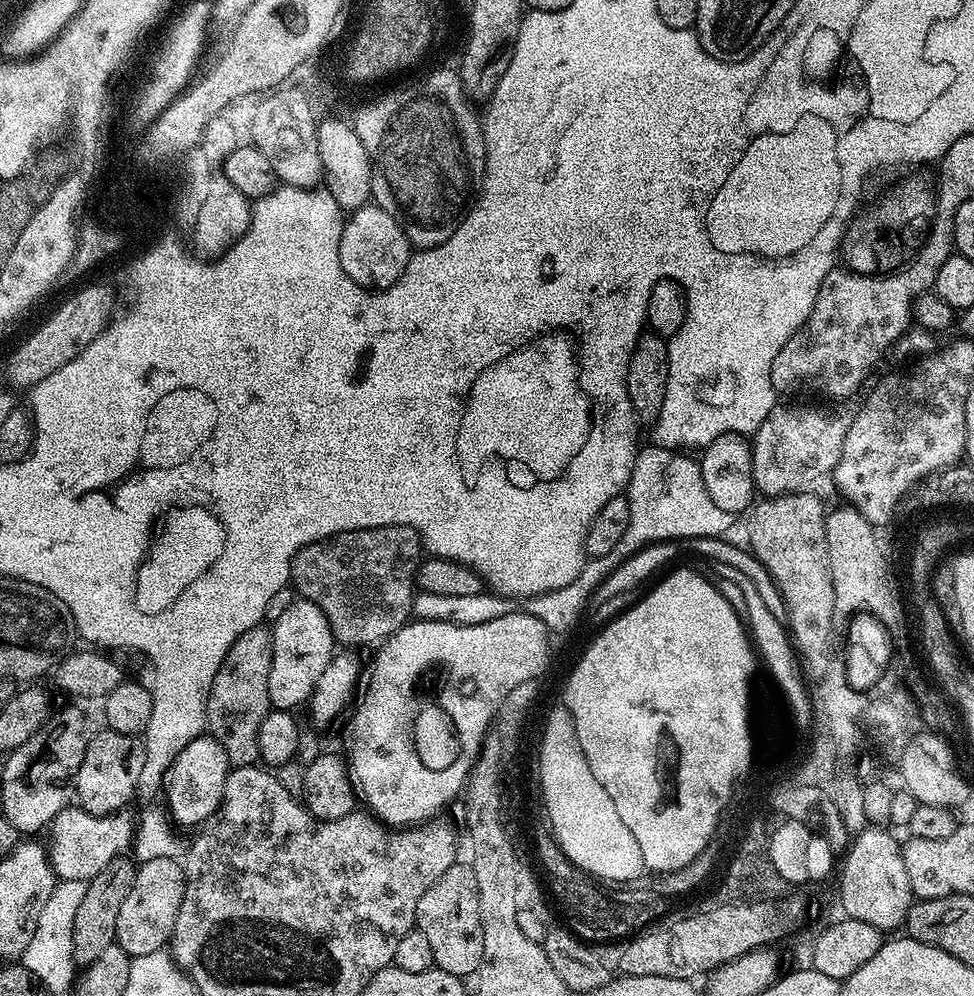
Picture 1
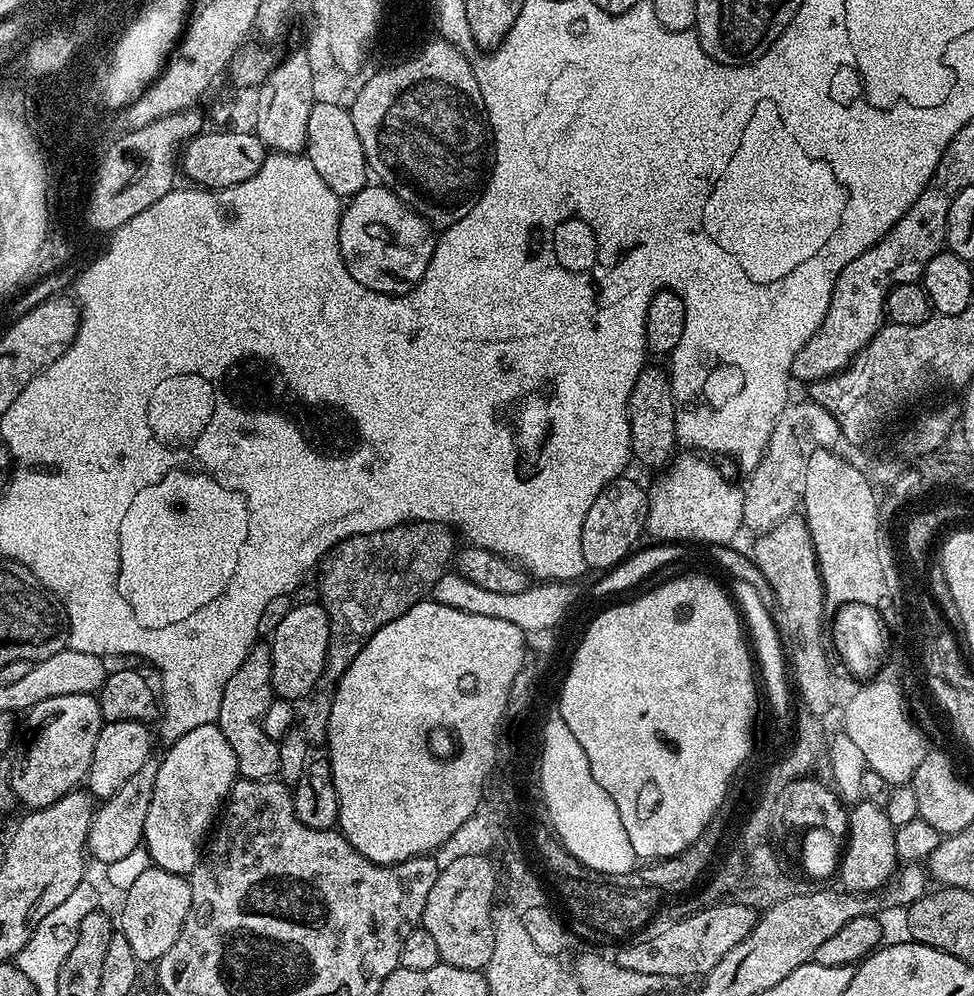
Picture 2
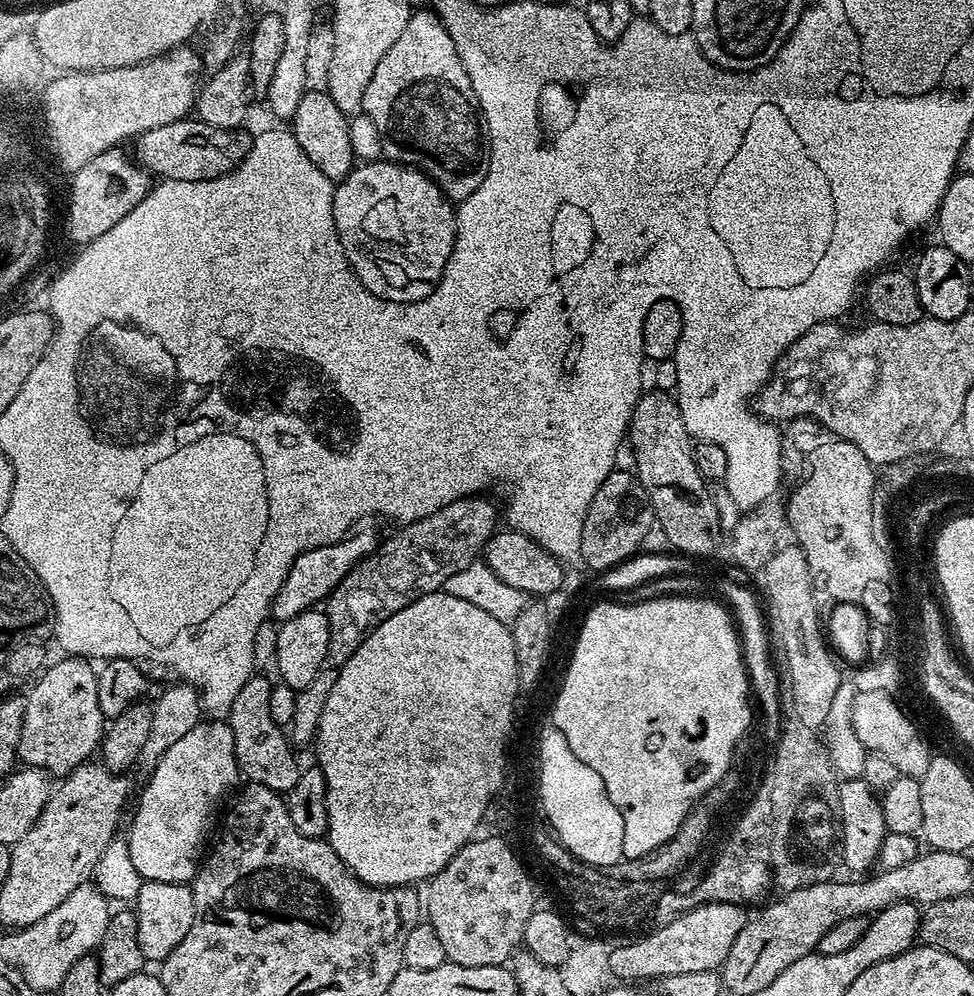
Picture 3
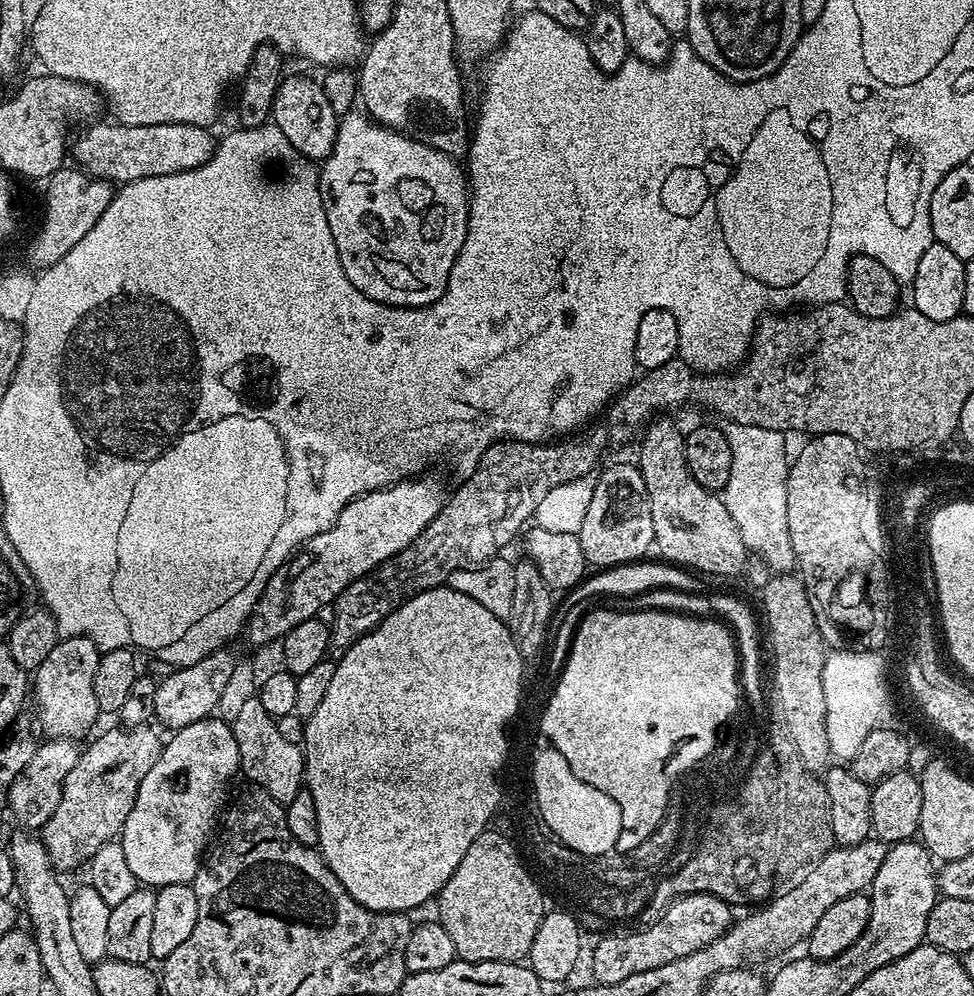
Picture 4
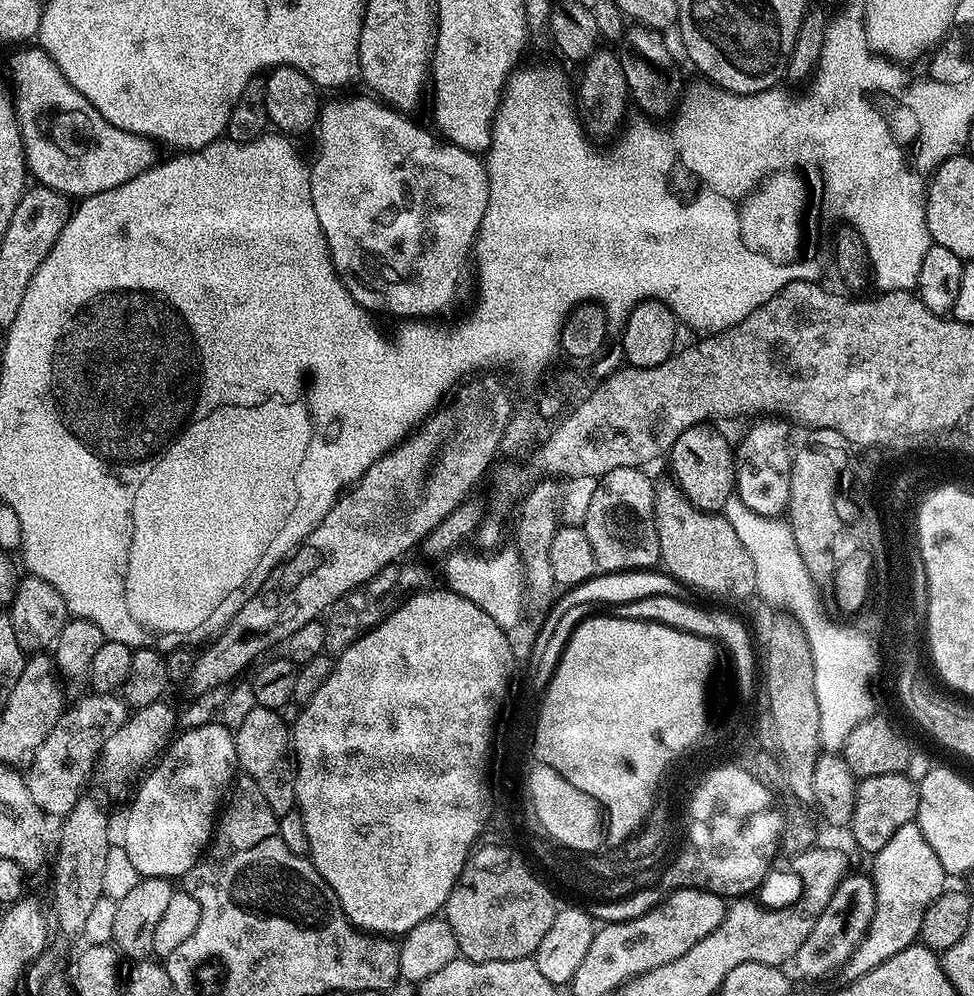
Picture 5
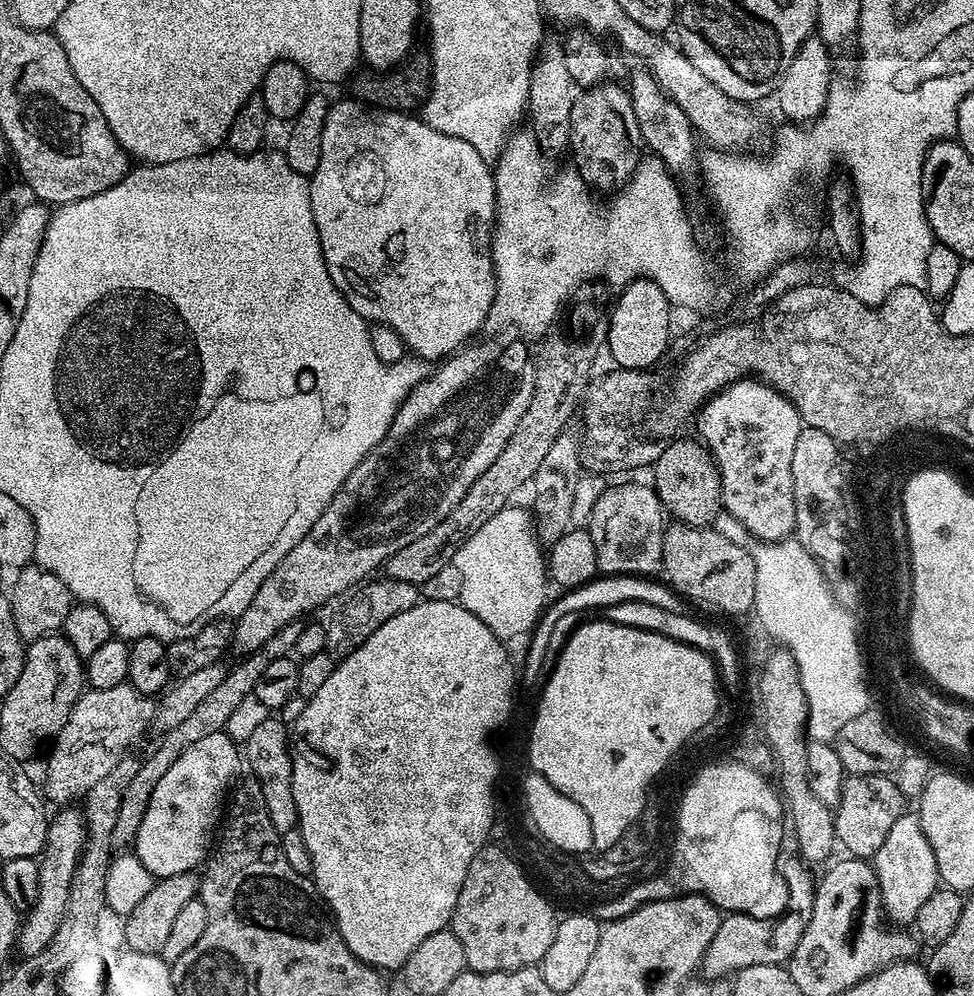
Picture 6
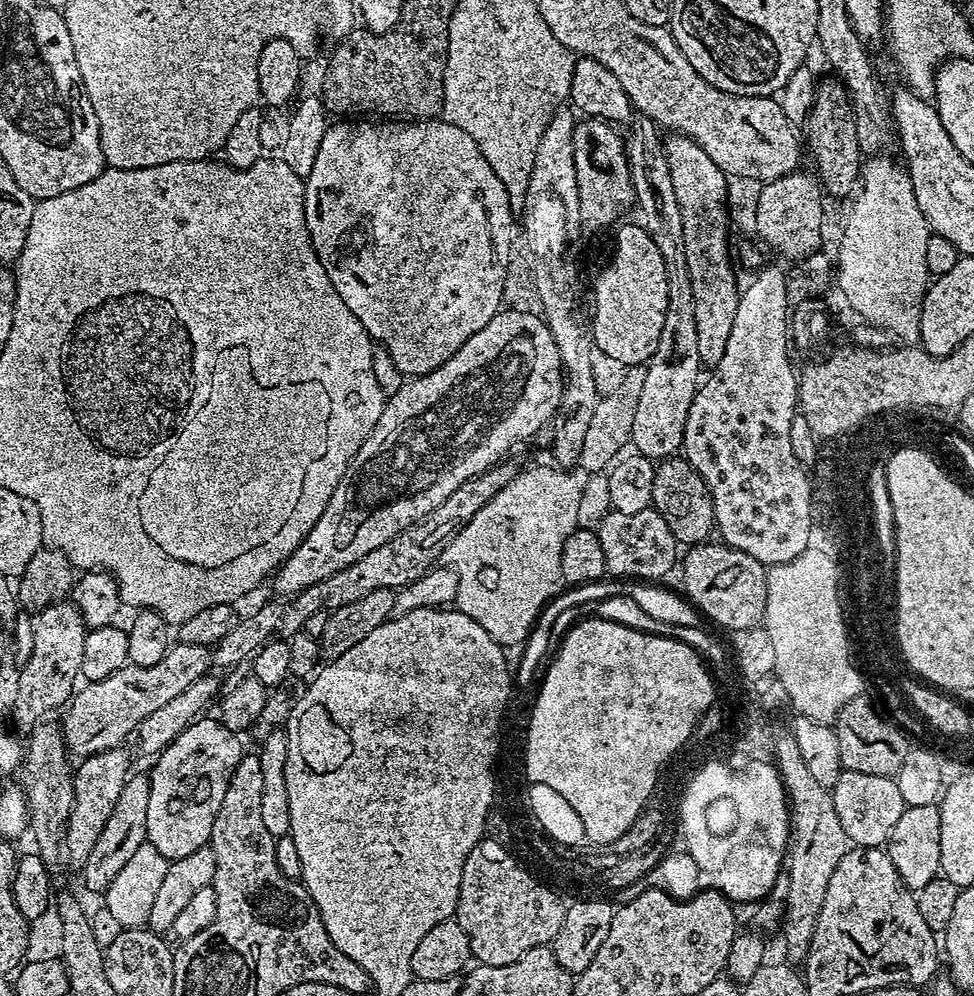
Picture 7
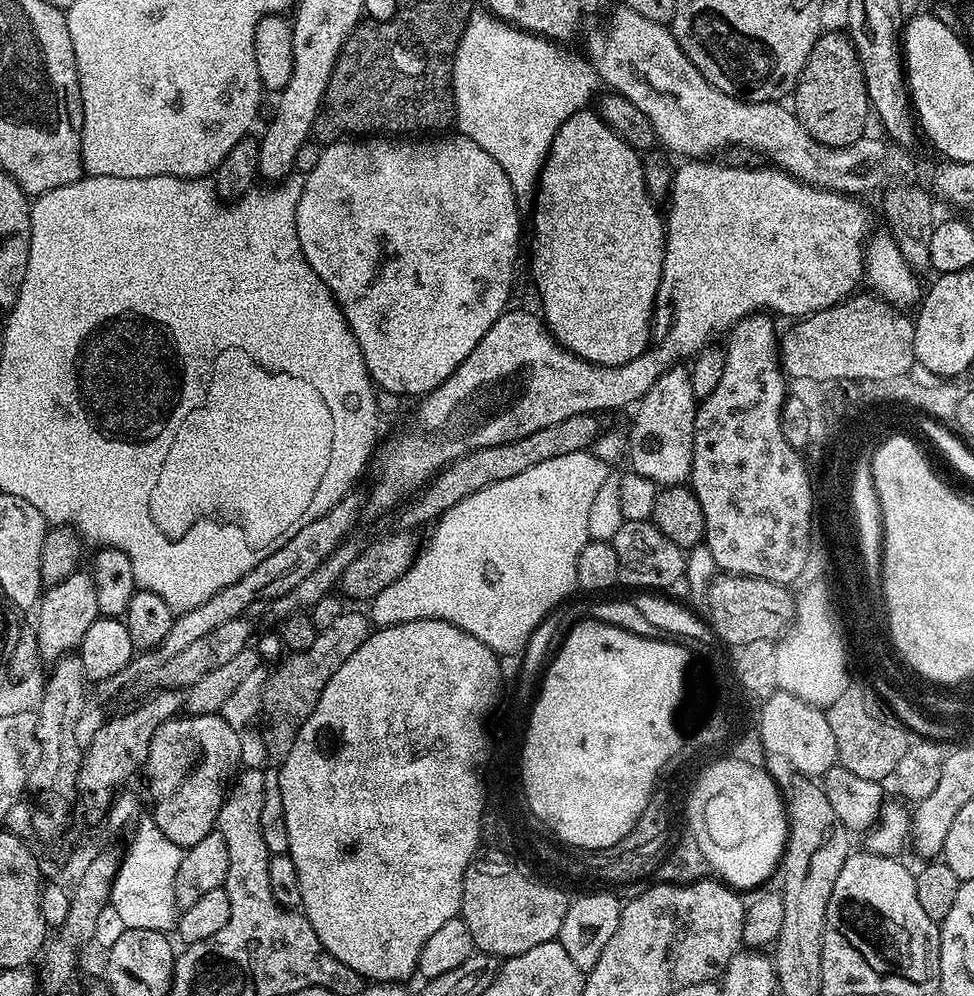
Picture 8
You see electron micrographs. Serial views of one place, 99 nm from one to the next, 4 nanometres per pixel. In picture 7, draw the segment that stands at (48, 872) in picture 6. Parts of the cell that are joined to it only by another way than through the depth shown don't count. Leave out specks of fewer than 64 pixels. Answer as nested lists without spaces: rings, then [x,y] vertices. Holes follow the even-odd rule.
[[[121,746],[90,756],[83,759],[75,769],[73,810],[68,818],[63,855],[76,870],[83,869],[86,858],[90,858],[90,850],[94,850],[94,842],[98,842],[98,834],[102,834],[102,826],[106,826],[106,820],[118,802],[122,786],[126,786],[129,776],[133,775],[132,756],[126,749]]]

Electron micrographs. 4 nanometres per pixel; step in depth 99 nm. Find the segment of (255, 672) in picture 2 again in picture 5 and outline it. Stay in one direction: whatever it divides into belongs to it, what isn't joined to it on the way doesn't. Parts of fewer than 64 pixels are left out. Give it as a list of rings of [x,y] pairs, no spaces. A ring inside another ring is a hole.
[[[257,707],[250,710],[242,726],[234,730],[239,771],[249,776],[258,790],[262,790],[262,798],[266,798],[270,810],[274,810],[277,817],[296,808],[296,774],[290,755],[290,728],[287,723],[284,725],[282,716],[274,709]]]

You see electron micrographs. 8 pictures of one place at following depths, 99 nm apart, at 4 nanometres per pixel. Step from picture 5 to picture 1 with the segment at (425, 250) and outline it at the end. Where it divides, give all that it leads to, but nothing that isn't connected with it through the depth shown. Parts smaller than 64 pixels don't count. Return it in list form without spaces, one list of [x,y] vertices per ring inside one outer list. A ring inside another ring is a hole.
[[[375,202],[362,205],[345,219],[340,235],[342,270],[346,270],[353,282],[366,289],[383,290],[398,283],[413,251],[413,245],[408,243],[408,235],[404,233],[402,226]]]

